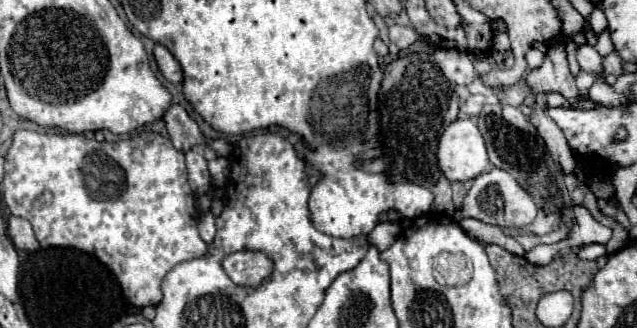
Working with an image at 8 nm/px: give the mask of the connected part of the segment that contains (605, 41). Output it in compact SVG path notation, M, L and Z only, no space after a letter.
M607 30L599 34L599 38L597 38L597 42L595 42L595 50L597 50L601 56L607 56L607 54L611 54L611 52L615 50L615 48L613 48L613 42L611 42L611 36L609 36Z

